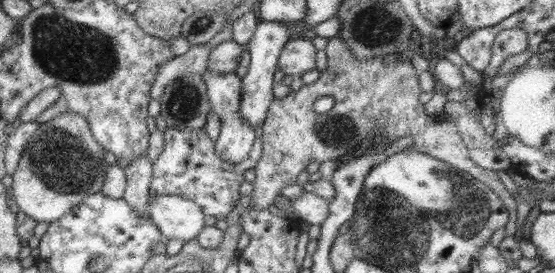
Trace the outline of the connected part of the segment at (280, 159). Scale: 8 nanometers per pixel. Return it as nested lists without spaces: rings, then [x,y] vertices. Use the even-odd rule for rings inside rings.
[[[337,36],[328,40],[324,52],[326,53],[327,64],[326,68],[320,71],[317,81],[303,84],[297,91],[289,91],[284,97],[273,98],[269,103],[267,115],[265,115],[261,127],[261,130],[263,130],[261,157],[253,167],[255,179],[251,183],[253,192],[249,195],[252,207],[248,206],[247,209],[267,210],[273,204],[273,201],[276,201],[276,198],[281,195],[281,189],[294,184],[299,173],[305,171],[308,164],[313,161],[319,164],[325,161],[345,161],[360,153],[367,155],[371,145],[382,144],[383,148],[398,138],[410,135],[412,145],[409,149],[413,149],[417,153],[425,153],[433,159],[439,159],[453,169],[467,173],[472,179],[474,178],[493,191],[502,202],[505,210],[508,211],[508,220],[504,225],[504,235],[513,236],[513,233],[515,233],[515,217],[518,213],[517,203],[513,201],[514,197],[511,197],[505,190],[503,183],[497,177],[497,173],[481,169],[469,159],[465,144],[463,144],[461,136],[457,134],[457,126],[453,124],[453,120],[445,117],[435,116],[430,118],[427,116],[423,104],[417,100],[421,91],[417,83],[417,73],[409,59],[395,61],[391,64],[383,63],[383,58],[357,59],[348,50],[344,41]],[[325,95],[333,97],[333,107],[327,113],[319,113],[319,115],[313,113],[314,101]]]

